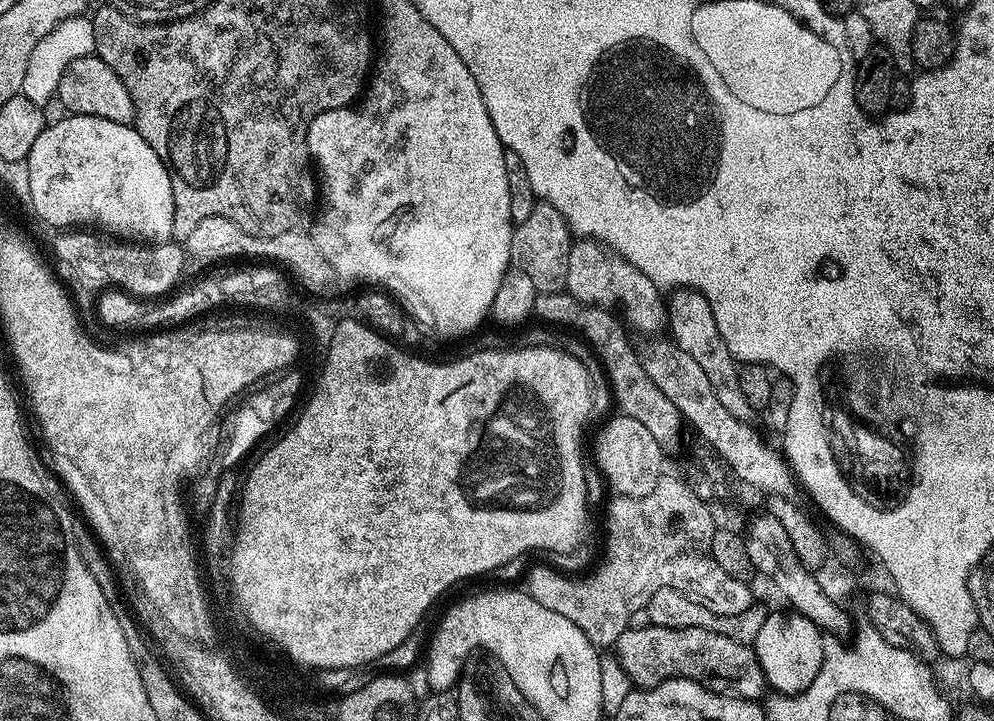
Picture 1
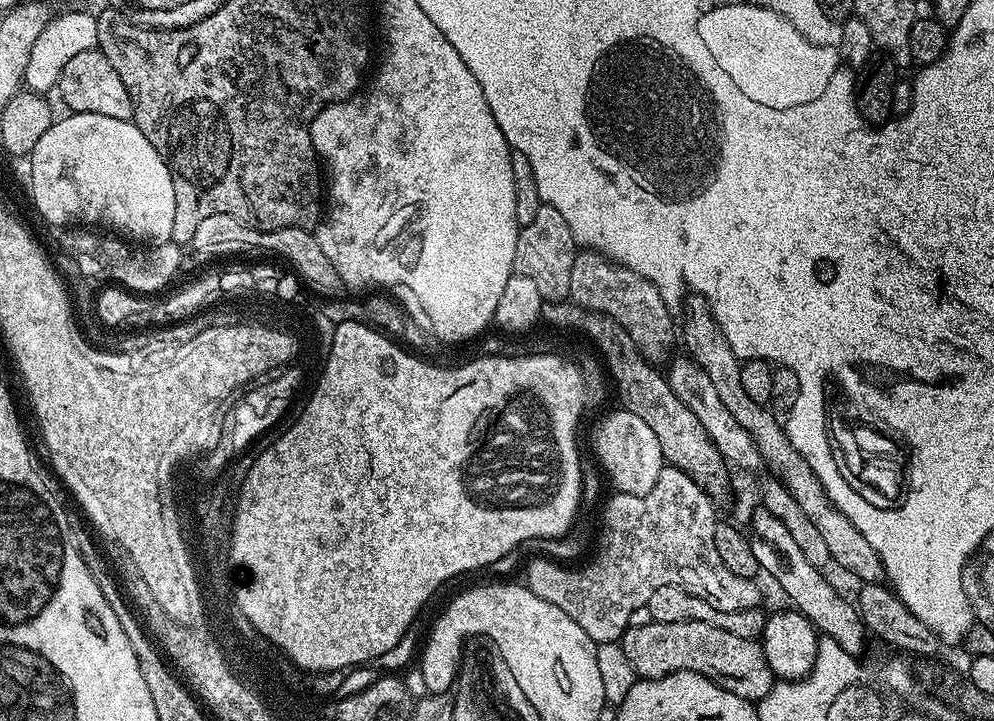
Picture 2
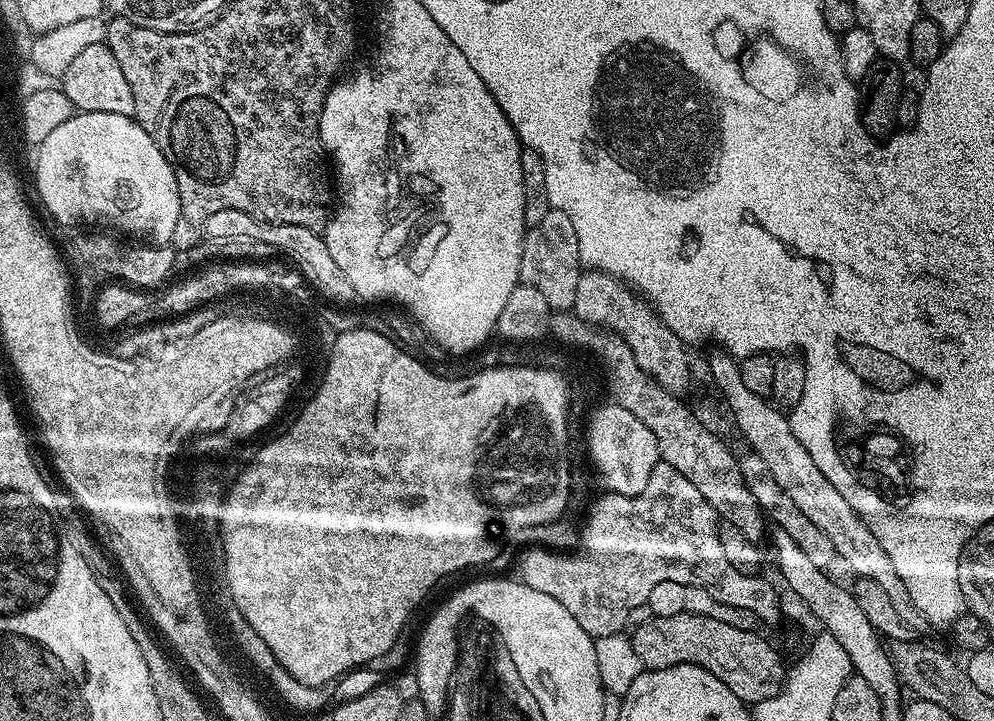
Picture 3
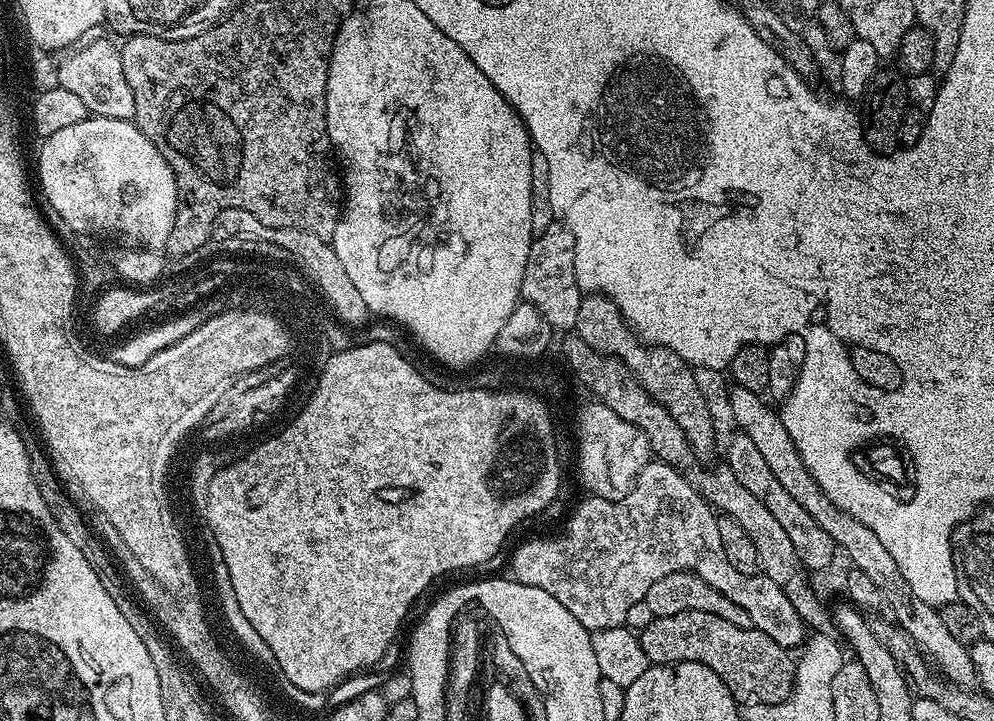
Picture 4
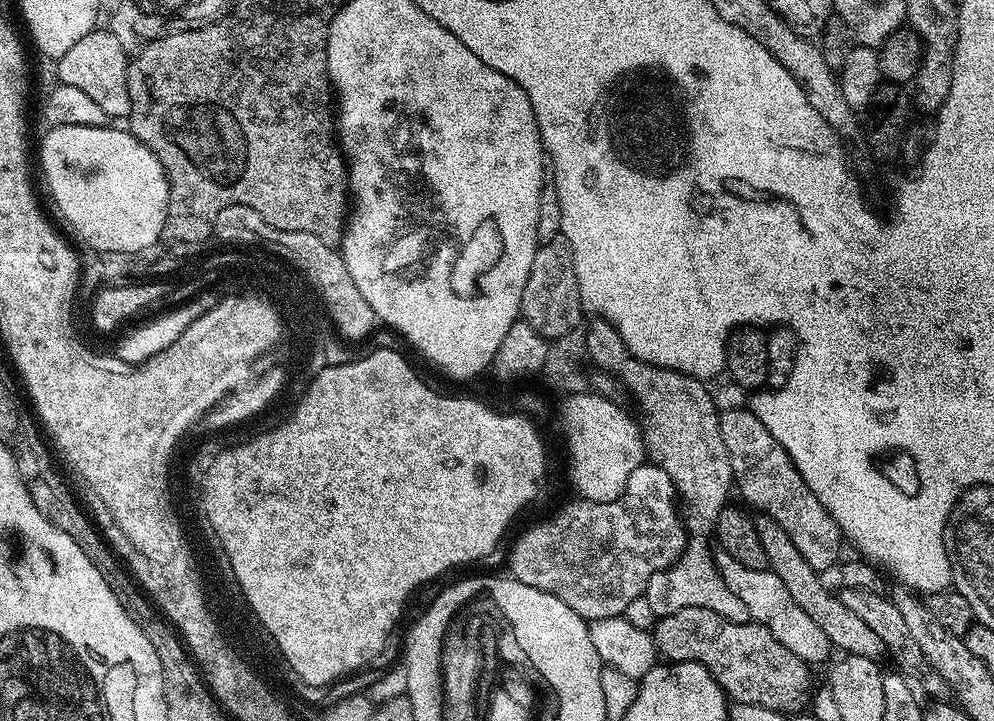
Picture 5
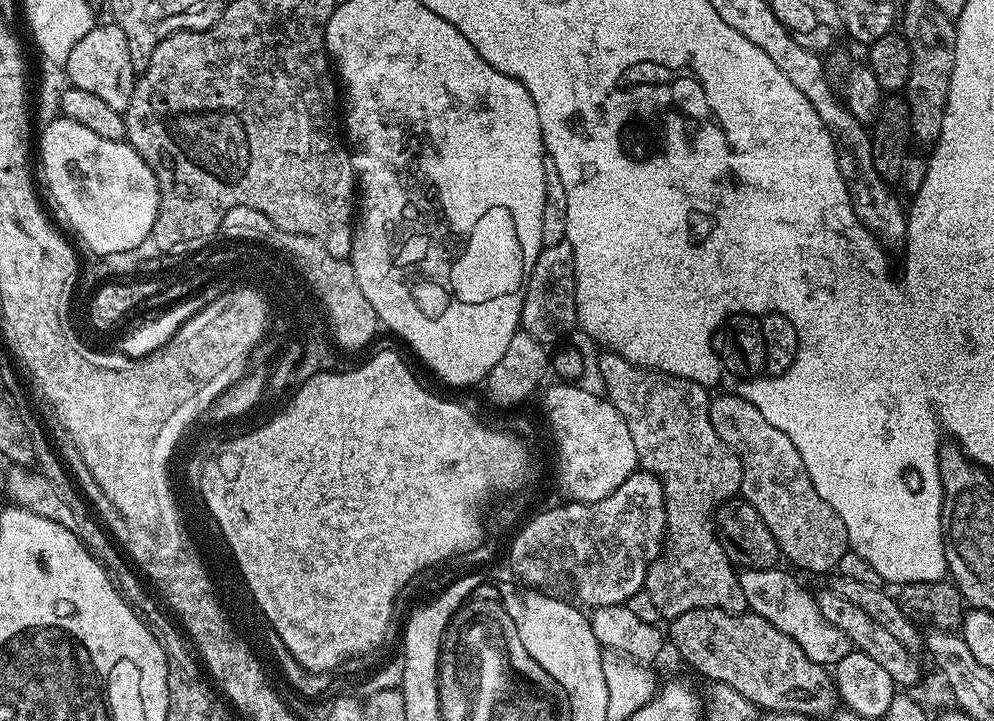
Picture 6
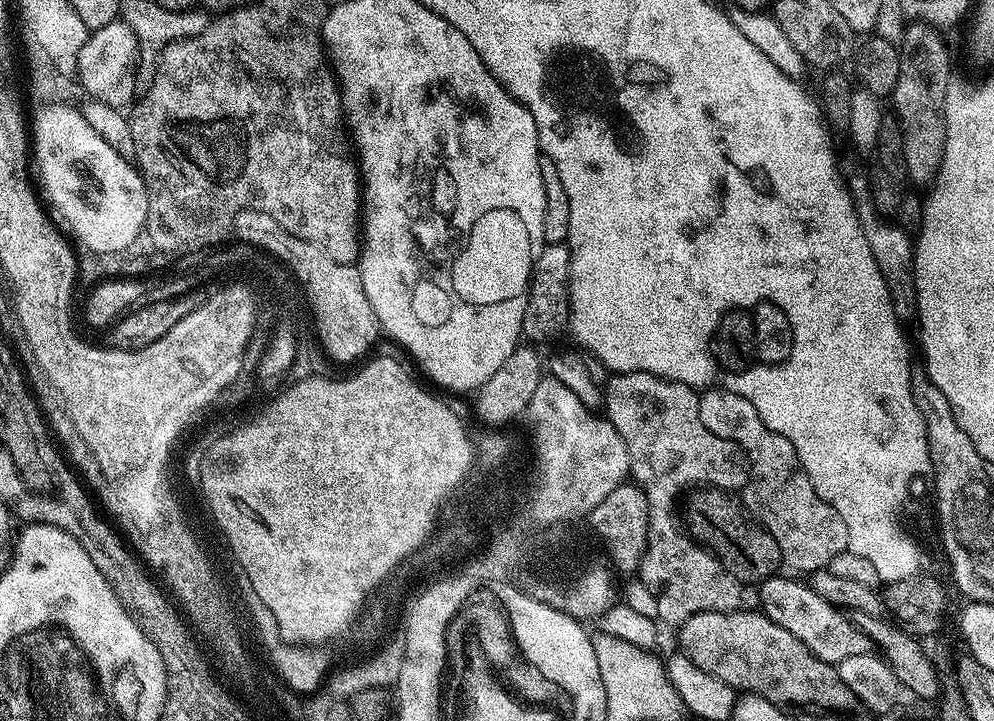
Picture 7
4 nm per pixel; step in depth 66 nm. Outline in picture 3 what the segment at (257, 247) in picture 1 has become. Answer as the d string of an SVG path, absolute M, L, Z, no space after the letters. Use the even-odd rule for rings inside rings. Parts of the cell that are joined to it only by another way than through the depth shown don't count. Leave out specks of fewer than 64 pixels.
M218 210L218 212L220 216L210 214L212 224L206 224L204 232L212 232L212 236L228 236L228 232L232 232L232 236L244 236L244 232L248 232L248 236L256 236L255 241L265 240L270 244L279 245L280 248L285 248L285 253L288 255L296 256L301 275L305 279L314 278L316 280L321 297L341 304L344 300L357 296L354 286L350 286L350 278L342 274L338 262L334 262L334 254L326 250L324 237L317 229L306 226L286 226L285 224L264 224L242 210Z

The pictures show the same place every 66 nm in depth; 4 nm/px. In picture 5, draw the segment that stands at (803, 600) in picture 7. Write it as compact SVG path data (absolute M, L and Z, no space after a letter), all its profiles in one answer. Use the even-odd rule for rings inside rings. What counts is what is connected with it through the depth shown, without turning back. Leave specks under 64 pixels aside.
M723 550L717 551L714 559L716 569L726 582L726 586L730 586L730 590L734 590L734 595L743 601L751 619L757 624L766 626L766 630L770 630L770 634L774 634L774 638L778 638L778 642L782 642L782 646L790 650L790 654L798 654L798 658L802 658L809 666L820 664L827 658L830 645L826 634L822 634L822 629L806 615L806 610L802 610L802 606L798 606L798 602L790 598L790 590L786 590L778 574L770 570L763 572L750 570Z

